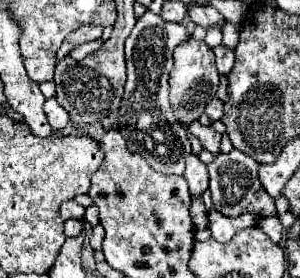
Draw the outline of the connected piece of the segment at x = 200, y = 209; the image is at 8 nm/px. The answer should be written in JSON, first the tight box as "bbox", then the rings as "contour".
{"bbox":[191,196,209,232],"contour":[[[191,196],[191,220],[195,224],[195,232],[209,228],[209,214],[201,196],[199,198]]]}

